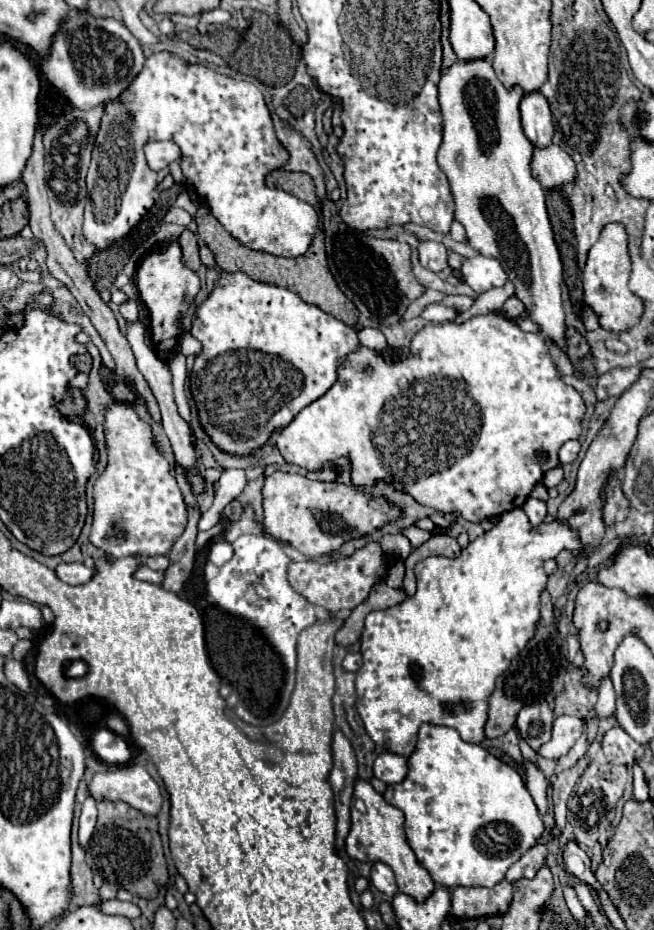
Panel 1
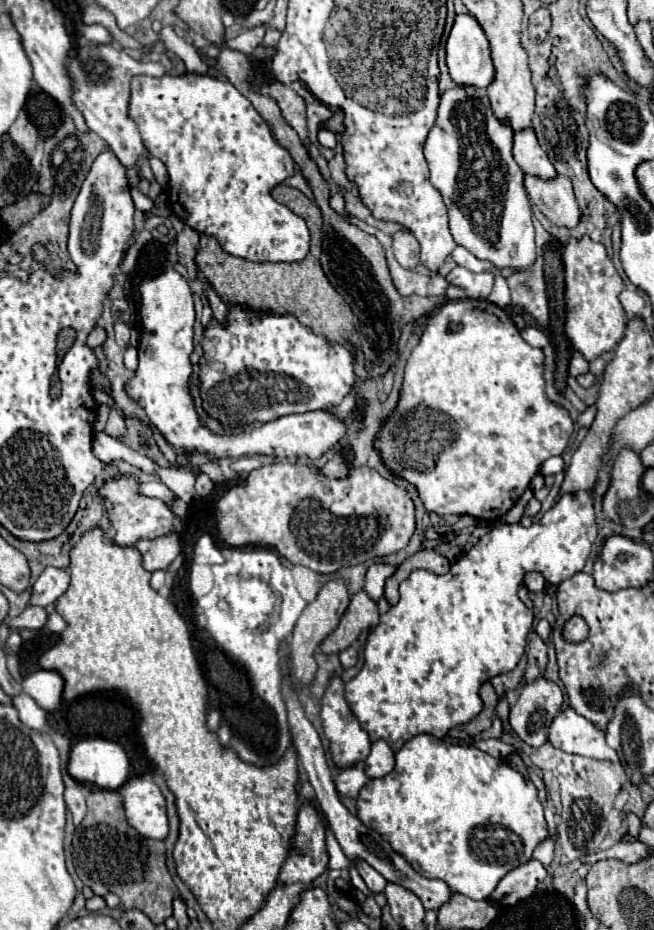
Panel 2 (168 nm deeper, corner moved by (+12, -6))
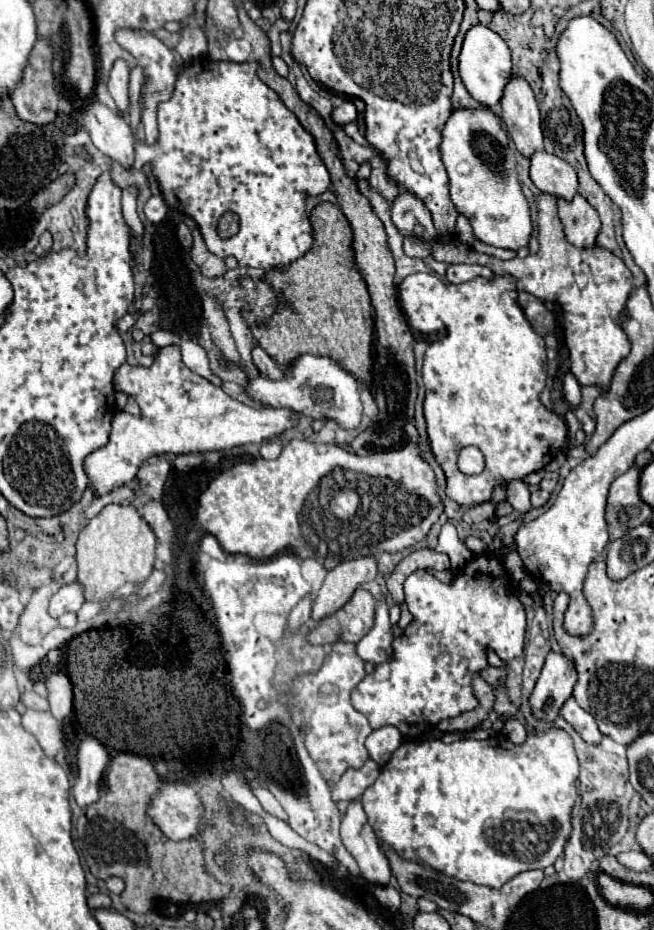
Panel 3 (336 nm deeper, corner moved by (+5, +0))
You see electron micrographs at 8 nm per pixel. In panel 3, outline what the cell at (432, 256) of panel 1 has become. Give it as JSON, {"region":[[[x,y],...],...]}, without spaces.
{"region":[[[401,191],[393,199],[391,217],[403,235],[413,235],[419,239],[435,239],[437,237],[429,209],[413,193]]]}

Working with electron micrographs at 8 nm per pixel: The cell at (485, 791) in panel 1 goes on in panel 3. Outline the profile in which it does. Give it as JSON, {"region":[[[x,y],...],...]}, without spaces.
{"region":[[[549,725],[541,733],[529,733],[527,739],[521,745],[511,743],[505,735],[495,735],[485,741],[477,739],[461,739],[453,743],[443,743],[439,739],[435,741],[423,741],[423,743],[403,743],[391,757],[391,761],[381,769],[381,775],[377,781],[363,793],[361,801],[365,807],[365,813],[369,817],[369,825],[373,827],[379,841],[395,849],[403,859],[427,865],[439,873],[445,873],[447,877],[459,879],[459,881],[471,881],[475,885],[485,887],[501,887],[515,875],[529,871],[529,869],[545,869],[555,863],[555,859],[563,853],[565,843],[571,835],[571,809],[577,801],[577,777],[579,777],[579,761],[573,749],[573,739],[563,729]]]}

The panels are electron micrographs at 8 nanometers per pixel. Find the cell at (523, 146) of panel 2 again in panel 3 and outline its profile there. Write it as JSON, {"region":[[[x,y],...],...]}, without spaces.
{"region":[[[539,151],[531,157],[531,181],[539,191],[567,201],[575,197],[579,185],[575,169],[567,161],[545,151]]]}

